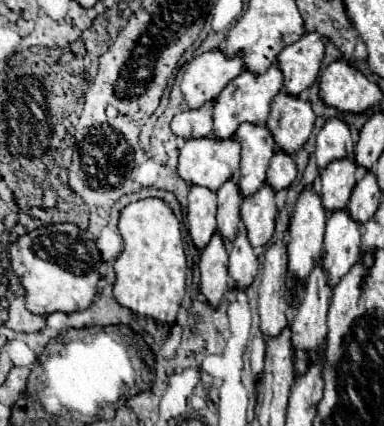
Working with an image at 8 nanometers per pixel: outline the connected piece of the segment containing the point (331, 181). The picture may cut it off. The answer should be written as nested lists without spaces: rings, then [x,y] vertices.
[[[345,156],[341,160],[333,160],[321,172],[321,196],[323,206],[331,212],[337,208],[345,208],[353,186],[357,182],[357,162],[353,156]]]

